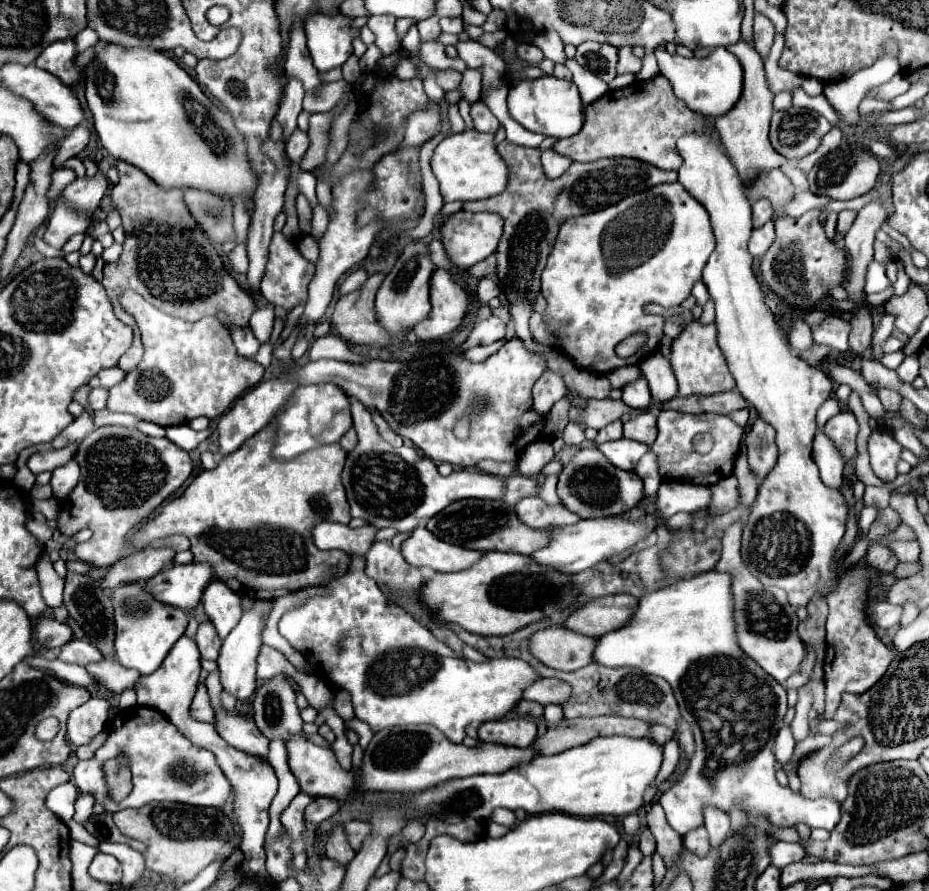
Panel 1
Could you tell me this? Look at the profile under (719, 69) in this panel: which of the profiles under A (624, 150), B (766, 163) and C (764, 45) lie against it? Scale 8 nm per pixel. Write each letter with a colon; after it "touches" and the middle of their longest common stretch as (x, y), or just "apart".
A: touches (678, 97)
B: touches (741, 83)
C: apart

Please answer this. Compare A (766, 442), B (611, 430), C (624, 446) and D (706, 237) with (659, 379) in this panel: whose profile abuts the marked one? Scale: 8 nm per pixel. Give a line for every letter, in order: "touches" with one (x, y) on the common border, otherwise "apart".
A: apart
B: apart
C: apart
D: touches (646, 356)

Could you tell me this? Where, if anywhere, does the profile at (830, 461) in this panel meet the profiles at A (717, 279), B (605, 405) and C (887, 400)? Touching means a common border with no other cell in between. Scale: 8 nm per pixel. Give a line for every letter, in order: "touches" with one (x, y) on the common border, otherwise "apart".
A: touches (818, 466)
B: apart
C: apart

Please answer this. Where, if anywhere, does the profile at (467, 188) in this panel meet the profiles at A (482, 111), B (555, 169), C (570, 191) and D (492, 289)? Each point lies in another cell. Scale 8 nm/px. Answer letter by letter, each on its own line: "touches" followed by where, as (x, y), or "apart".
A: touches (483, 131)
B: apart
C: touches (507, 183)
D: apart

